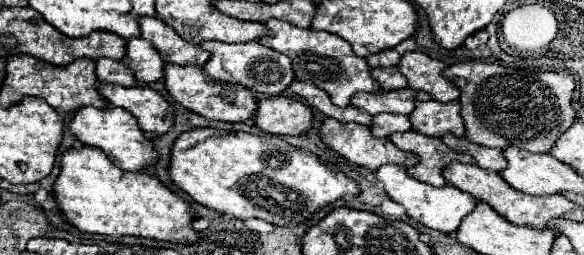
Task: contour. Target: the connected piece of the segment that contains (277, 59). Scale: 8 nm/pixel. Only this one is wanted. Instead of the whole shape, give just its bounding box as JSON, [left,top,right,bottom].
[202,41,294,95]

